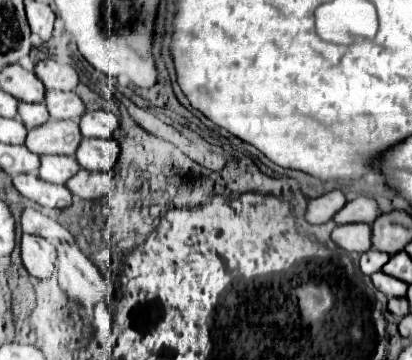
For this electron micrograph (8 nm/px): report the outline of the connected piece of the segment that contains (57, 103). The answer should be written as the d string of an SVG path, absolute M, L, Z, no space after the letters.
M46 91L44 105L52 119L74 119L78 121L80 115L86 111L82 99L72 91Z

